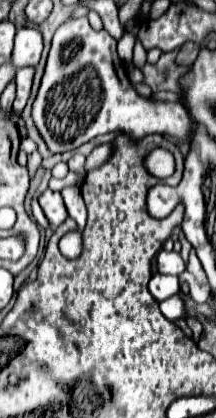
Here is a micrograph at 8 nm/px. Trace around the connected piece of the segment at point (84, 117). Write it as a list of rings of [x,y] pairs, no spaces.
[[[87,17],[67,19],[53,35],[53,45],[47,57],[45,75],[41,79],[41,87],[37,93],[37,99],[33,103],[33,121],[43,135],[47,147],[51,153],[65,153],[73,151],[79,145],[91,141],[97,135],[105,135],[111,131],[123,131],[135,139],[141,139],[149,133],[163,133],[169,137],[175,137],[179,141],[191,141],[195,135],[197,125],[191,121],[185,107],[177,103],[165,103],[165,101],[149,101],[141,97],[135,87],[131,85],[127,75],[127,64],[123,62],[117,53],[117,41],[105,31],[95,31]]]

